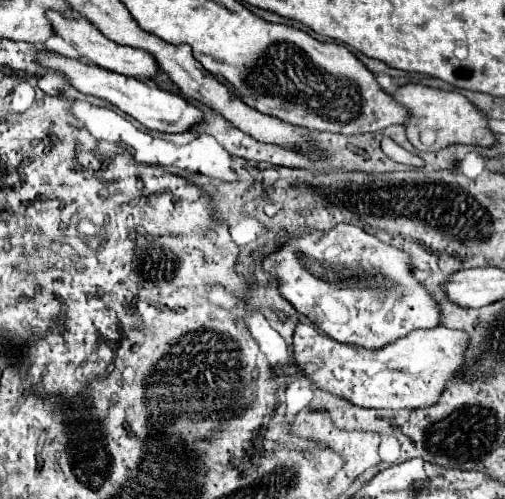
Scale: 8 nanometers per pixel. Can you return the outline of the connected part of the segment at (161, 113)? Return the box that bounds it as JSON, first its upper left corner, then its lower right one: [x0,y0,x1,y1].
[35,49,203,133]

